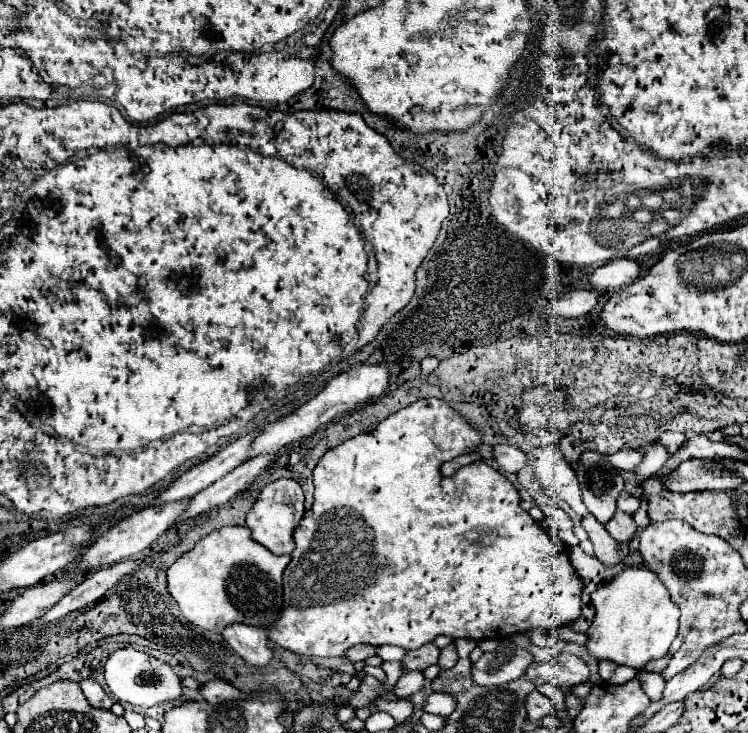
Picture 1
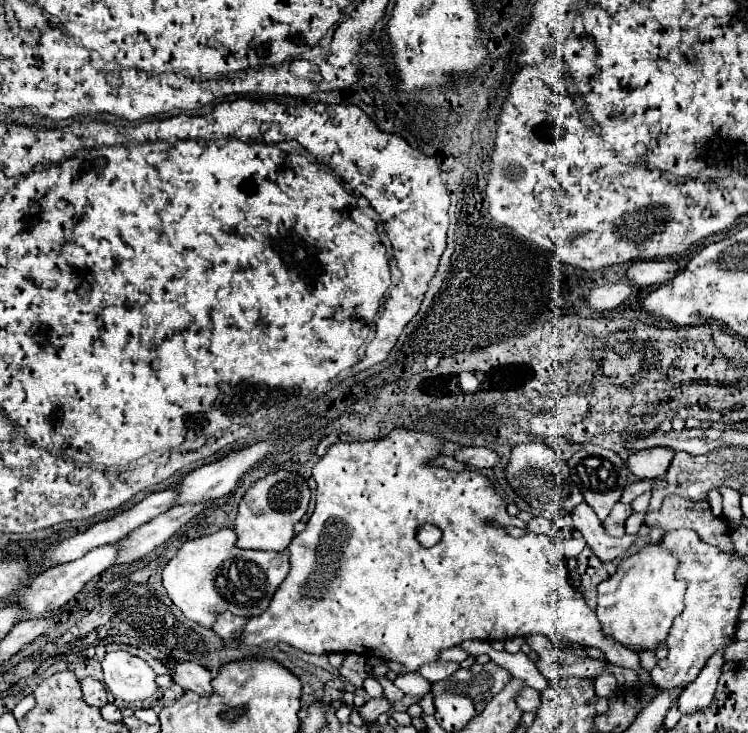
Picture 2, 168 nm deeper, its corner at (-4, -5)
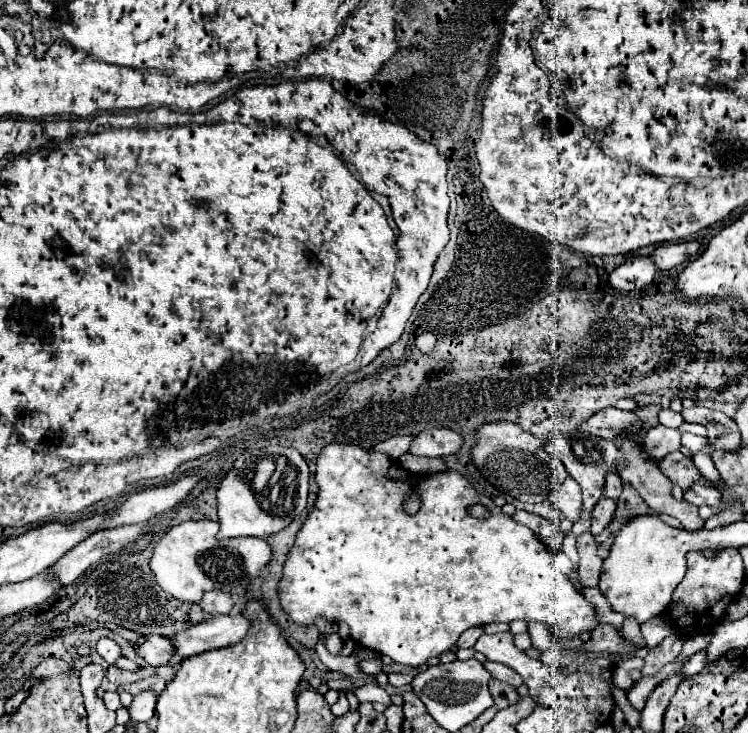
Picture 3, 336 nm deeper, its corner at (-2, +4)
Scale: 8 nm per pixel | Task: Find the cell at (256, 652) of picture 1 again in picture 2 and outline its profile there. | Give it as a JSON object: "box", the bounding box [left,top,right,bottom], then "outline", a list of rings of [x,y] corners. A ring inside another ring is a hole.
{"box":[213,612,245,640],"outline":[[[223,612],[223,614],[217,614],[217,620],[215,620],[215,626],[213,630],[223,638],[223,640],[229,640],[233,636],[235,630],[241,630],[245,626],[245,620],[231,614],[231,612]]]}

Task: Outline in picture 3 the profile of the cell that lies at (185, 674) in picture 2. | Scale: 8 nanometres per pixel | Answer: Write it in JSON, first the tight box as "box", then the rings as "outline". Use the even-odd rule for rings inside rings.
{"box":[137,635,177,667],"outline":[[[153,635],[153,637],[145,637],[145,643],[143,643],[141,647],[137,647],[137,653],[139,653],[139,655],[145,659],[145,663],[151,665],[151,667],[159,667],[159,665],[173,665],[173,667],[177,667],[177,665],[173,663],[175,647],[173,647],[171,641],[165,639],[165,637],[157,637],[157,635]]]}

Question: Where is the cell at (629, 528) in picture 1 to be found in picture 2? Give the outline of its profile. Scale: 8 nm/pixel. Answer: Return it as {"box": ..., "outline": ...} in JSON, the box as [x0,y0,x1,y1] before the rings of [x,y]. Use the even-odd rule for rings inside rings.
{"box":[601,502,631,536],"outline":[[[617,502],[611,510],[611,514],[601,522],[603,528],[607,530],[607,534],[611,536],[623,536],[625,534],[625,520],[627,516],[631,514],[631,506],[629,504],[623,504],[623,502]]]}

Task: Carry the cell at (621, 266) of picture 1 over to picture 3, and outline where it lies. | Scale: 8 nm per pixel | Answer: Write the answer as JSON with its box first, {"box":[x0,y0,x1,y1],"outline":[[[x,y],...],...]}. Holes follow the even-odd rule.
{"box":[649,241,701,271],"outline":[[[697,241],[677,243],[677,245],[661,245],[649,257],[657,265],[657,269],[669,271],[669,269],[673,269],[673,267],[689,261],[691,257],[695,257],[699,253],[699,247],[701,245]]]}

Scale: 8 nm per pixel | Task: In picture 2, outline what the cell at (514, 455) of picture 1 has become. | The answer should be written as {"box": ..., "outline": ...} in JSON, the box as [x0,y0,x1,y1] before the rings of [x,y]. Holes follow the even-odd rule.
{"box":[455,446,497,468],"outline":[[[461,446],[457,452],[455,452],[455,460],[467,464],[467,466],[473,466],[473,468],[491,468],[497,464],[497,454],[493,450],[487,450],[487,448],[465,448]]]}

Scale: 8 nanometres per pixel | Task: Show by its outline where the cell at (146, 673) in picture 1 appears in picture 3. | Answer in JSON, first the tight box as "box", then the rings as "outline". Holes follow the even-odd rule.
{"box":[97,639,123,667],"outline":[[[101,639],[101,641],[97,643],[97,653],[99,653],[111,667],[117,667],[117,659],[123,657],[121,647],[119,647],[115,641],[111,641],[111,639]]]}

